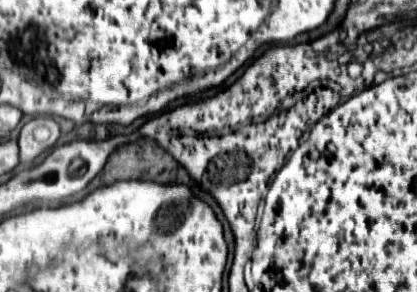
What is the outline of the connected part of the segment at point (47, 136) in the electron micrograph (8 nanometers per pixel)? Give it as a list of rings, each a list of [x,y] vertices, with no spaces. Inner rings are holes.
[[[37,116],[29,120],[19,132],[21,162],[31,164],[45,150],[53,148],[59,138],[59,124],[49,116]]]

